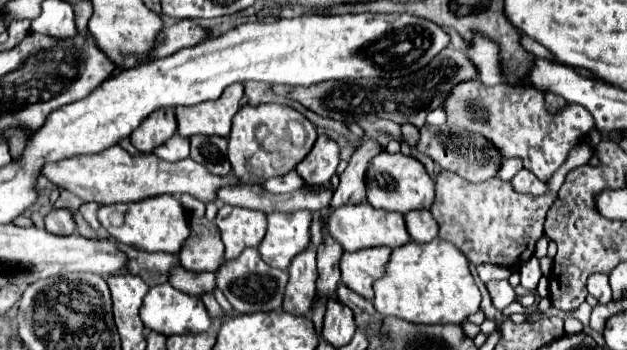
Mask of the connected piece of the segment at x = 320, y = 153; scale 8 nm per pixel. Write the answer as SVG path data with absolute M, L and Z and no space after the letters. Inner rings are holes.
M322 134L322 136L318 136L312 152L296 166L296 172L300 174L300 178L306 184L318 186L318 184L330 182L338 164L340 164L338 144Z

